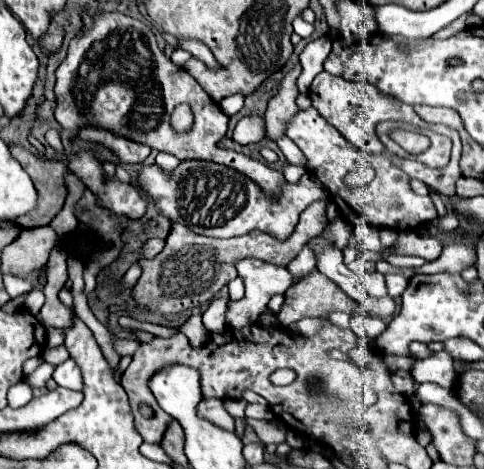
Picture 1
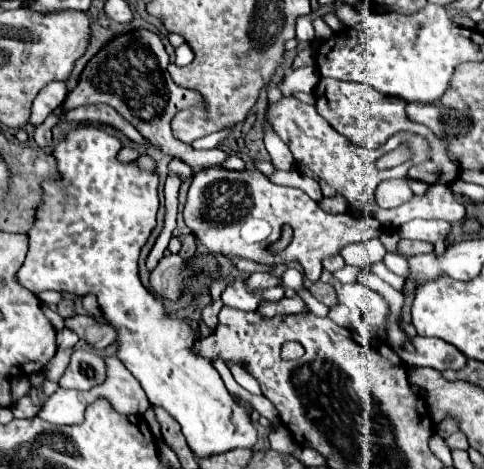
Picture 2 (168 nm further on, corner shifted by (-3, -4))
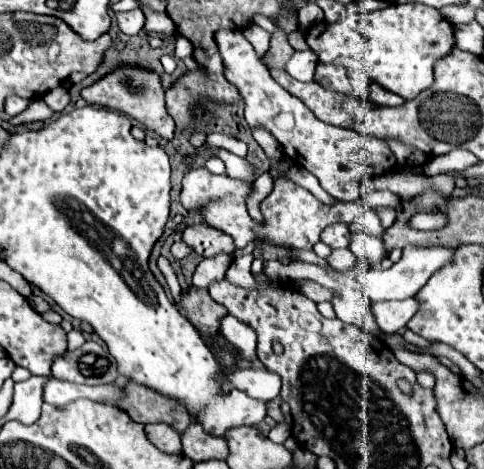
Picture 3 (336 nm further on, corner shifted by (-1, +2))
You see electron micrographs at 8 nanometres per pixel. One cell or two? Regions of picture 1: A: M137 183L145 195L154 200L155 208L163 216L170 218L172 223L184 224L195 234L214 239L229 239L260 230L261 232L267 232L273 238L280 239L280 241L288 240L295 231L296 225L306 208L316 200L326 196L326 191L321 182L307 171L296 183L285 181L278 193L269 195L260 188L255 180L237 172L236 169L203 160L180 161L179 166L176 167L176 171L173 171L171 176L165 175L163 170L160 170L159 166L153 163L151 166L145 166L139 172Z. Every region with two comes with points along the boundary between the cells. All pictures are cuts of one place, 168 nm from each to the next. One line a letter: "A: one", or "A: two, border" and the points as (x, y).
A: one

